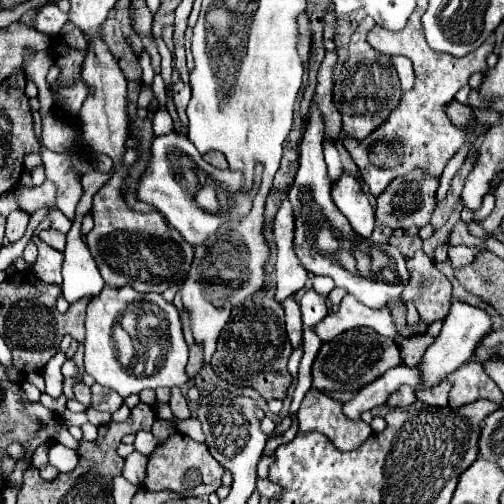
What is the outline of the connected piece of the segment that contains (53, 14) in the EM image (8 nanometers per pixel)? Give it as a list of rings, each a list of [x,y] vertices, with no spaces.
[[[47,4],[41,8],[41,12],[35,18],[35,28],[45,32],[47,36],[55,36],[61,32],[61,28],[67,22],[67,14],[63,14],[57,4]]]

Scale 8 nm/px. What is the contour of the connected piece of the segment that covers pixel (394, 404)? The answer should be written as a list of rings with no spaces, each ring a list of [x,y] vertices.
[[[403,386],[403,388],[397,388],[395,394],[389,396],[387,406],[389,406],[389,408],[407,408],[407,406],[411,406],[415,400],[417,400],[417,398],[415,398],[415,390],[413,390],[411,386]]]

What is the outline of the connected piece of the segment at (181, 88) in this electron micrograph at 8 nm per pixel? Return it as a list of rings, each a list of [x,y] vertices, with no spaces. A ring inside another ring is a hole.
[[[181,80],[173,84],[173,100],[175,100],[175,108],[177,108],[177,114],[179,114],[179,120],[183,124],[187,124],[187,116],[185,116],[185,108],[189,104],[189,98],[191,98],[191,88],[187,84],[183,84]]]

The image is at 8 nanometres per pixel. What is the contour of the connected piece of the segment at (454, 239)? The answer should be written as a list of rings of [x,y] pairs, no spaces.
[[[461,220],[455,224],[455,228],[453,228],[451,236],[449,236],[449,244],[451,244],[451,246],[459,246],[459,244],[475,246],[475,244],[481,244],[481,242],[483,242],[483,240],[479,240],[479,238],[475,238],[475,236],[469,234],[465,222],[461,222]]]

